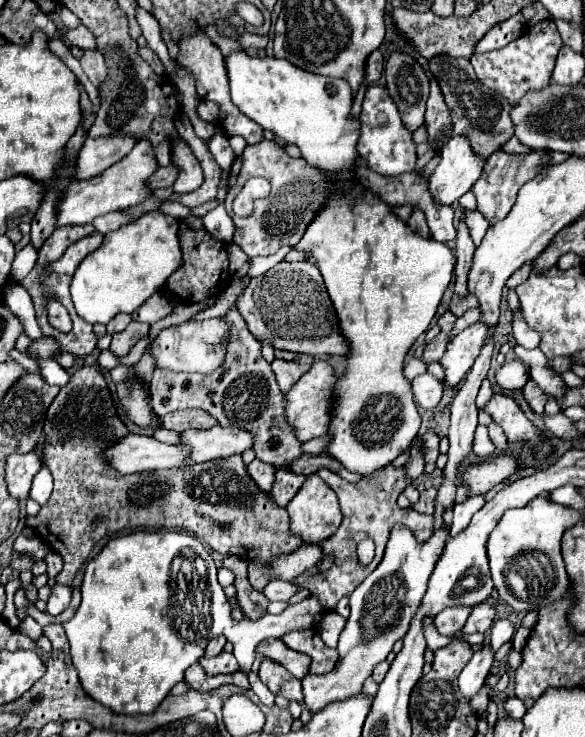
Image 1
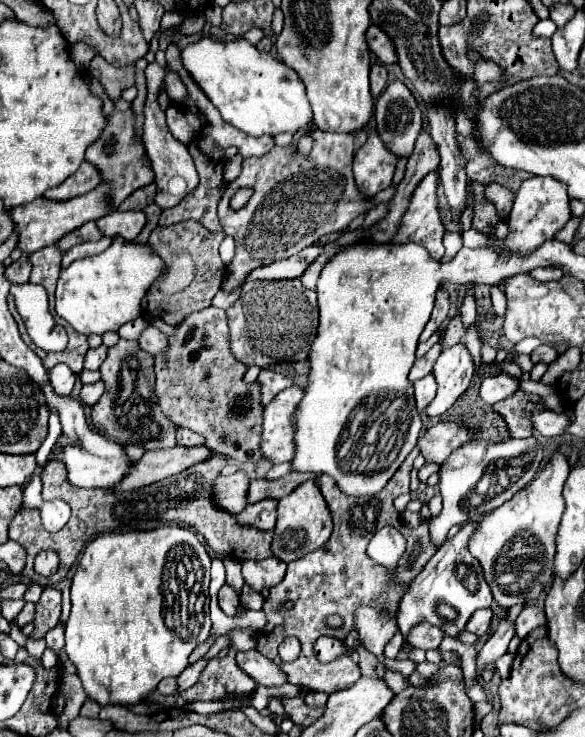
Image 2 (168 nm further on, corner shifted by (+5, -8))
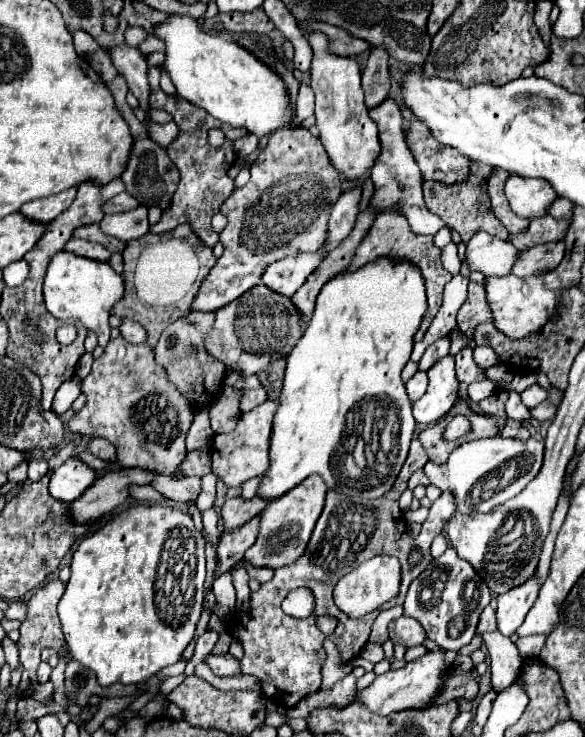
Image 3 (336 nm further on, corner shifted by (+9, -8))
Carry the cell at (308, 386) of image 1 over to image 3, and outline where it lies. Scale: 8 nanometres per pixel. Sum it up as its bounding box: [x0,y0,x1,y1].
[211,402,277,486]

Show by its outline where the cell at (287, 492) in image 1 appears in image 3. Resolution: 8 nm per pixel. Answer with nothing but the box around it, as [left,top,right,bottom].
[213,516,259,578]

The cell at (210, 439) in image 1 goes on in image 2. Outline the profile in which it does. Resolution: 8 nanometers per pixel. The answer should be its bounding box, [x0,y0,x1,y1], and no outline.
[117,446,213,490]

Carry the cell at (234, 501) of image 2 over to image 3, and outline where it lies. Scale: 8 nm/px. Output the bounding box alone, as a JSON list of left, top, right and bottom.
[151,476,201,504]

